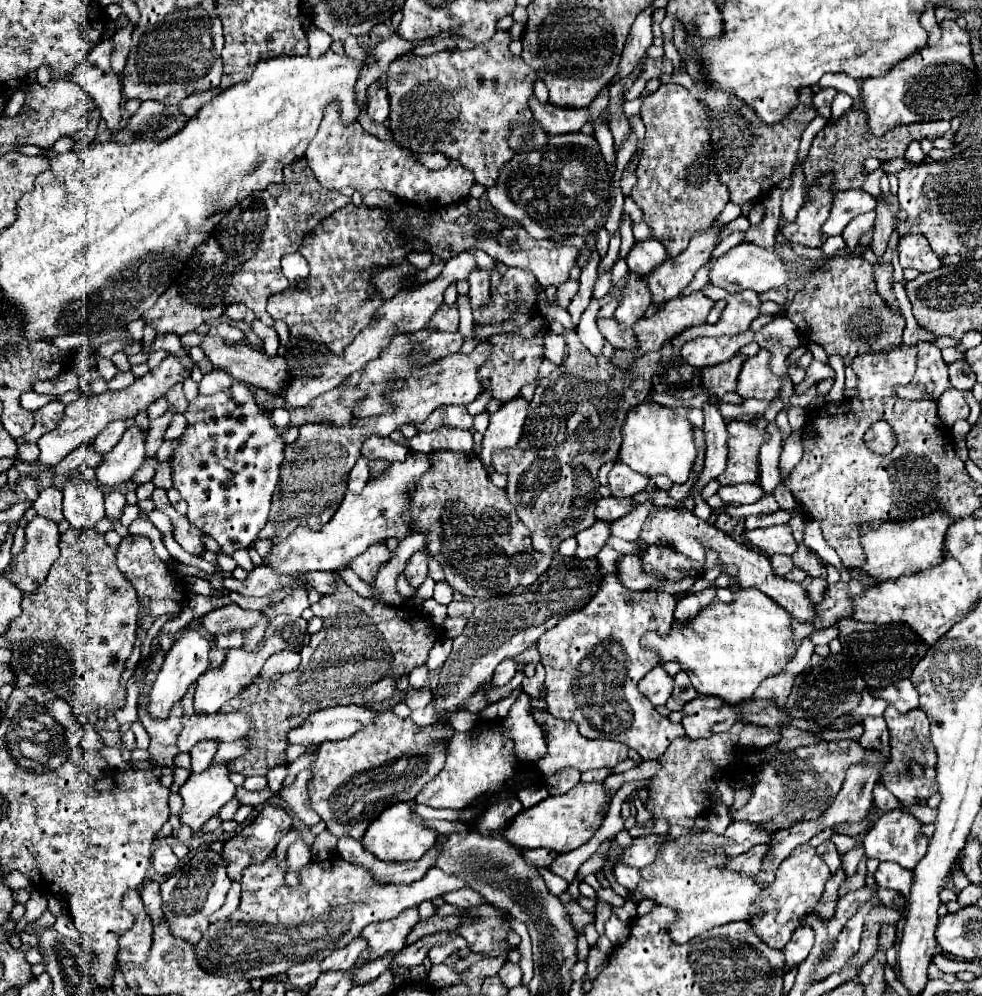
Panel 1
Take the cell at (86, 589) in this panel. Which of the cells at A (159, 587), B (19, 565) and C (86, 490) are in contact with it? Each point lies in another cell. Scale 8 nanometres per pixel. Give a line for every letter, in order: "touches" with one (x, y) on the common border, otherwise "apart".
A: touches (126, 576)
B: touches (48, 570)
C: touches (81, 530)

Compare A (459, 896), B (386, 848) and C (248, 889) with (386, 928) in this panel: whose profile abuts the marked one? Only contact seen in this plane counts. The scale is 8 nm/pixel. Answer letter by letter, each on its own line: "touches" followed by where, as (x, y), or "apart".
A: apart
B: apart
C: touches (386, 919)

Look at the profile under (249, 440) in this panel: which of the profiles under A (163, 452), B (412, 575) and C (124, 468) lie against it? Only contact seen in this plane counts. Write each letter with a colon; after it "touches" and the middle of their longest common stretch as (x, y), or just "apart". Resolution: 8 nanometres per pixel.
A: touches (174, 449)
B: apart
C: apart

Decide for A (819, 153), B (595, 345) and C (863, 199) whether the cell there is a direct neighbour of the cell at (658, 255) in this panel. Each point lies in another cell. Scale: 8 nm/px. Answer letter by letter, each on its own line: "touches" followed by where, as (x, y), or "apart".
A: apart
B: apart
C: apart

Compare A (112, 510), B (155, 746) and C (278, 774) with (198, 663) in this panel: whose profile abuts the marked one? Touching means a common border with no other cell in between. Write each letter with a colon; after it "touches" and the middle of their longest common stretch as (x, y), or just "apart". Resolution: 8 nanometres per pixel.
A: apart
B: touches (153, 716)
C: apart

